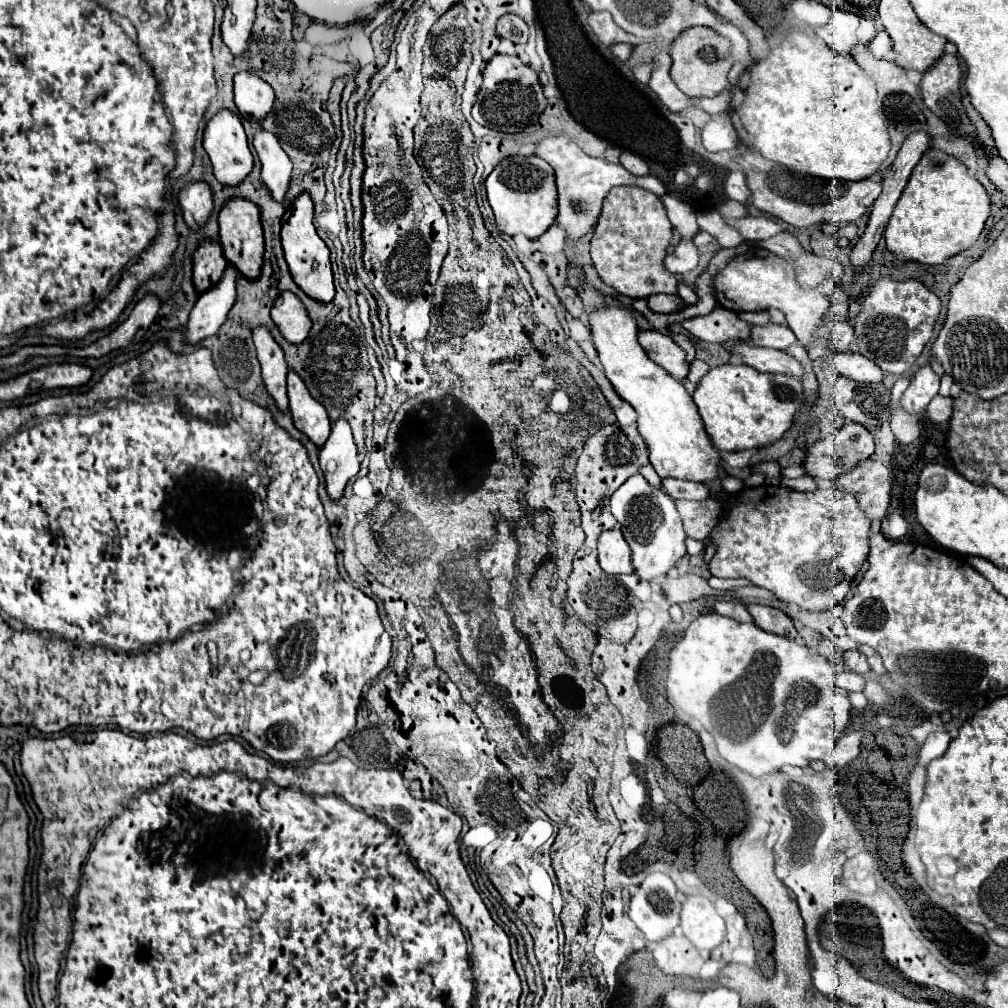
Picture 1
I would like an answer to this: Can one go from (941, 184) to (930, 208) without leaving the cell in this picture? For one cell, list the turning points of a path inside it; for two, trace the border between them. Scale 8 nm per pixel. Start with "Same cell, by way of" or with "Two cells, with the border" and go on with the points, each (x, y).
Same cell, by way of (941, 197)

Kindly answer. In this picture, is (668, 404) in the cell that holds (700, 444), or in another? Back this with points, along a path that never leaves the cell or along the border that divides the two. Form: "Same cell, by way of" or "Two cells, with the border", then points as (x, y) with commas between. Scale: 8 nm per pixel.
Same cell, by way of (698, 441)

